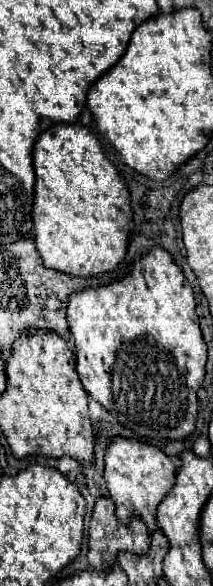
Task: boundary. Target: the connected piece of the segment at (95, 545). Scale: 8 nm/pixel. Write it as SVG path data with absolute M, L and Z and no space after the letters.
M99 498L95 502L89 522L89 564L97 570L105 568L103 556L113 558L117 552L127 550L133 554L147 552L149 530L139 516L131 516L131 526L121 524L115 516L111 498Z

